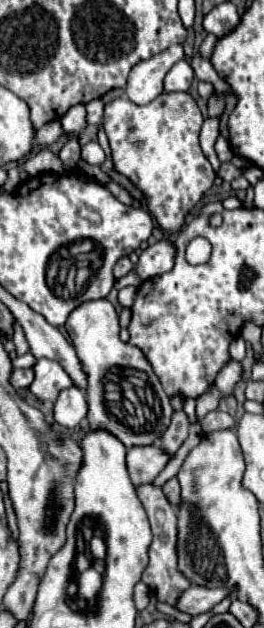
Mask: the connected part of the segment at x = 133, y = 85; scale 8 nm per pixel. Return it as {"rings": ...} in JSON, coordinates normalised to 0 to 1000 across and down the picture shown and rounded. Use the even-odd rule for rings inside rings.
{"rings":[[[689,72],[636,75],[629,81],[500,107],[477,135],[477,154],[515,167],[576,164],[621,145],[621,123],[644,107],[697,91]]]}

